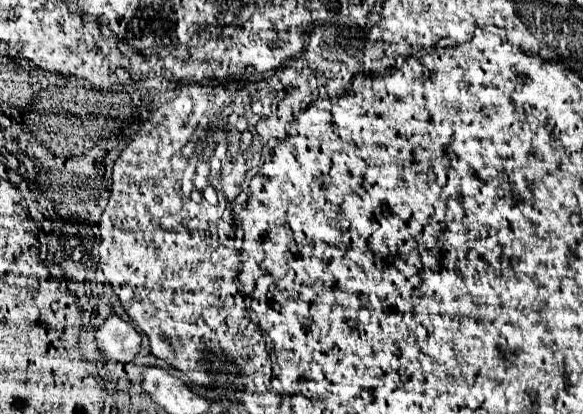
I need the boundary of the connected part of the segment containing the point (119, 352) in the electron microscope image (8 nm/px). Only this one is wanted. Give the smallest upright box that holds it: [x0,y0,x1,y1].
[95,314,141,364]

